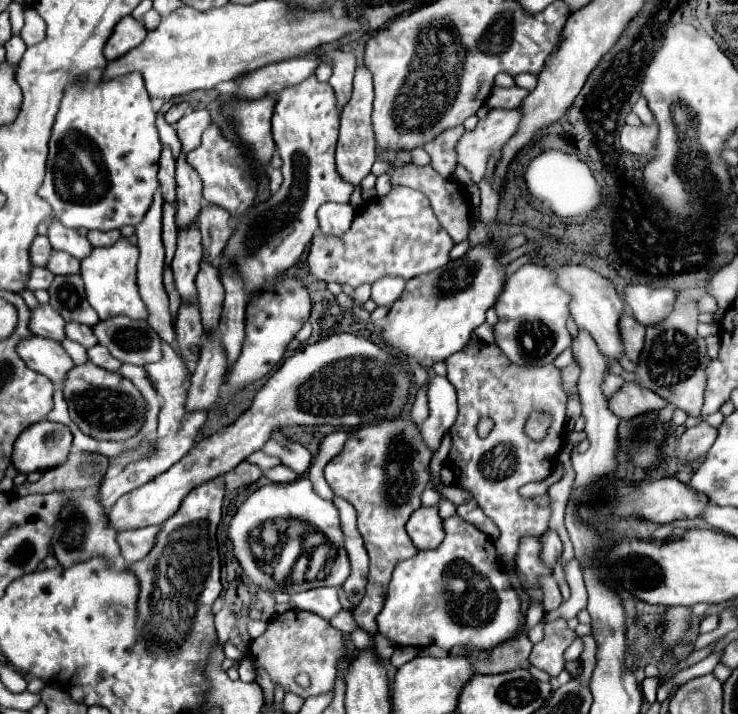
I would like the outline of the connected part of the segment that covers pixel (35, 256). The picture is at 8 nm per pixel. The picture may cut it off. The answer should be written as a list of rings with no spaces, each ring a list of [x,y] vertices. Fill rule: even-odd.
[[[35,236],[35,240],[29,246],[29,258],[33,266],[45,266],[47,264],[47,256],[51,254],[51,244],[47,240],[47,236]]]

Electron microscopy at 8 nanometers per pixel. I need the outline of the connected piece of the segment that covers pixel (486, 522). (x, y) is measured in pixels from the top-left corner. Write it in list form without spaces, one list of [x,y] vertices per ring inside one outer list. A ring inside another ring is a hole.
[[[471,500],[471,502],[463,504],[463,506],[459,506],[459,508],[457,508],[457,514],[459,514],[463,520],[475,524],[481,532],[485,532],[487,536],[491,536],[493,540],[499,538],[499,530],[495,528],[493,520],[485,516],[485,512],[479,508],[479,504],[477,504],[475,500]]]

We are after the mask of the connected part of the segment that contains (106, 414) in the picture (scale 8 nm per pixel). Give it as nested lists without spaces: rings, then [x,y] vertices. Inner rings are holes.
[[[93,362],[73,366],[63,380],[63,396],[69,406],[71,420],[87,434],[97,440],[127,440],[135,436],[143,426],[145,400],[131,380],[117,372],[103,370]]]

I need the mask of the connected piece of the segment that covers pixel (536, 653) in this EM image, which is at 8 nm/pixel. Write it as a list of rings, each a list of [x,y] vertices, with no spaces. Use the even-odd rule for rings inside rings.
[[[563,618],[555,620],[555,622],[547,622],[545,624],[545,638],[533,646],[529,662],[535,668],[549,672],[551,676],[557,676],[565,666],[563,654],[575,638],[577,638],[577,634],[567,628],[567,622]]]

